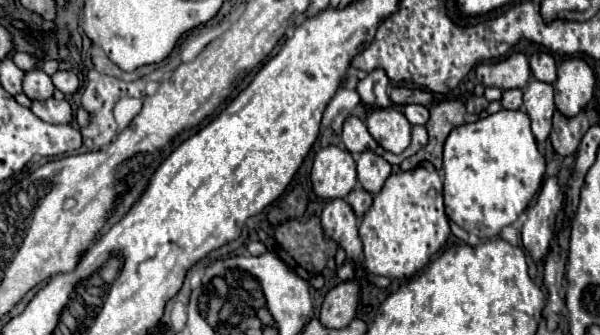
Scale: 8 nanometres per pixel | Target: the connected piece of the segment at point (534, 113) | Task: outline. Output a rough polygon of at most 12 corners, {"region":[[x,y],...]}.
{"region":[[530,77],[524,109],[532,133],[544,141],[552,129],[554,85]]}

